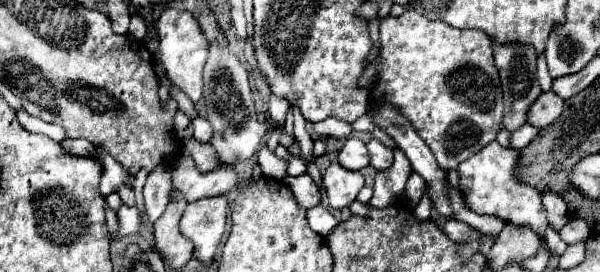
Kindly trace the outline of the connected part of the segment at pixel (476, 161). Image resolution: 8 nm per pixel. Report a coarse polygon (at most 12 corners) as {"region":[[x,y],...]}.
{"region":[[496,141],[458,167],[474,213],[546,235],[542,197]]}

